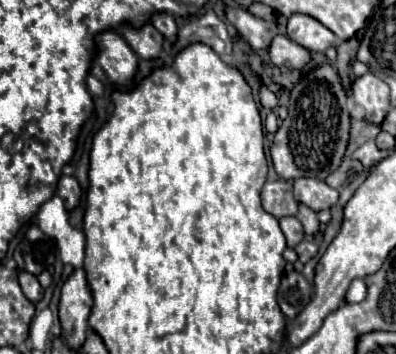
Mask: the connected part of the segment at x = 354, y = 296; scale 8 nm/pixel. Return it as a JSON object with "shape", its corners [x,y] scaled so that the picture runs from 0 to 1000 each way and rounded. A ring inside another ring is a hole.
{"shape":[[[899,785],[899,791],[884,802],[869,847],[874,847],[874,853],[909,853],[909,847],[919,847],[919,842],[924,842],[924,802],[919,802],[909,785]]]}

